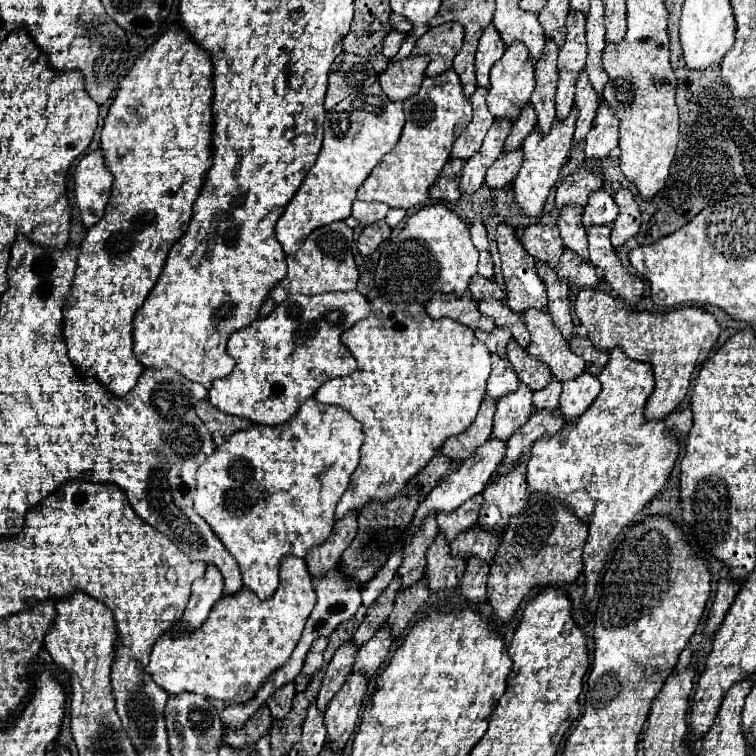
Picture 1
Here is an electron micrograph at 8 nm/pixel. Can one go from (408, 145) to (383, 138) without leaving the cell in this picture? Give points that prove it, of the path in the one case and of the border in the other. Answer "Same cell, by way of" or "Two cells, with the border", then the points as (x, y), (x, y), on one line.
Two cells, with the border (368, 175), (381, 162), (382, 157), (394, 149), (396, 143), (400, 140), (405, 125), (403, 103)

